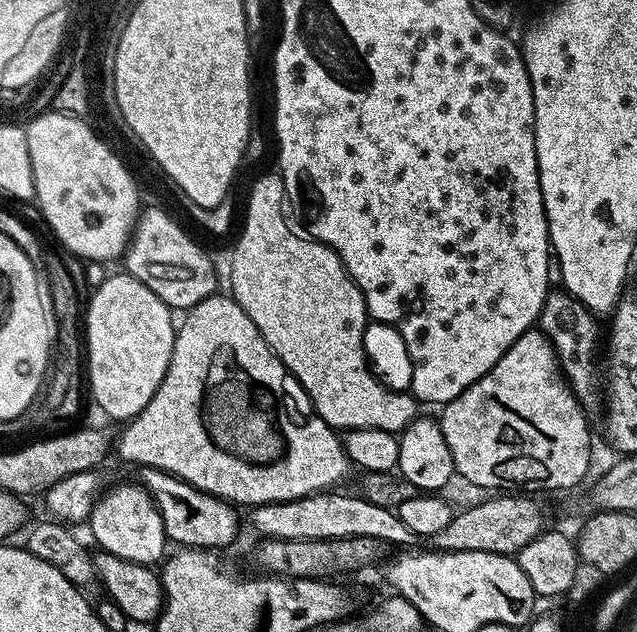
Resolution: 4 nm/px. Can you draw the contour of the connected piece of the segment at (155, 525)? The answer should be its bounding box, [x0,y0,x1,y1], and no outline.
[90,483,166,566]

